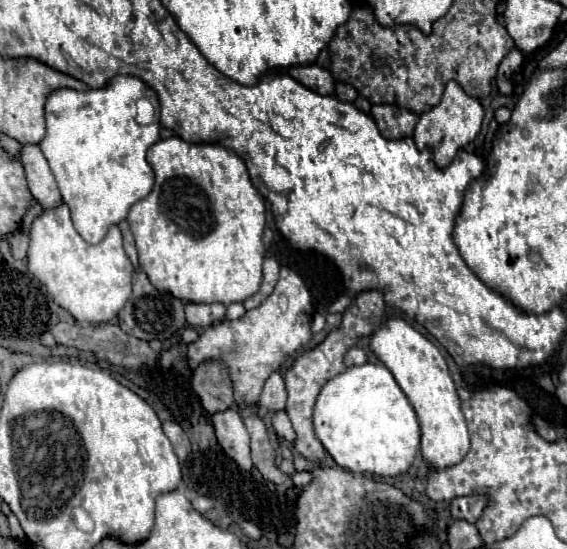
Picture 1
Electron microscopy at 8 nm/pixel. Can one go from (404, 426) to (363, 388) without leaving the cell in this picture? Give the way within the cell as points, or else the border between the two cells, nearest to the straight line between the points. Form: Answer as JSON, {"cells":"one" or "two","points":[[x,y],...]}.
{"cells":"one","points":[[395,426]]}

